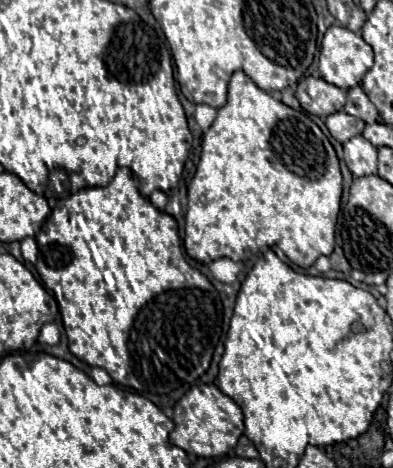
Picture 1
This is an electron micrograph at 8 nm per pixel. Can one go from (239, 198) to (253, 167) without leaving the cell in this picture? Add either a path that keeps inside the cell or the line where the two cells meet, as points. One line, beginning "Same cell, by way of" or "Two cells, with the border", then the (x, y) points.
Same cell, by way of (239, 197)

